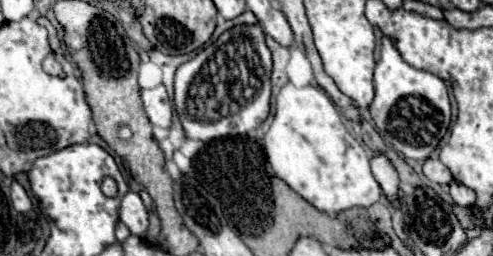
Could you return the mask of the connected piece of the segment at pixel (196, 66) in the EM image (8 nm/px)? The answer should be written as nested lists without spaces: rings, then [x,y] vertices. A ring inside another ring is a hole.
[[[260,23],[256,25],[236,25],[228,31],[224,31],[212,45],[208,45],[206,49],[202,49],[194,59],[186,61],[184,65],[178,67],[176,71],[176,79],[174,79],[174,105],[176,105],[176,111],[178,111],[178,117],[184,125],[184,131],[186,131],[186,137],[190,139],[200,139],[200,141],[212,141],[212,139],[218,139],[218,137],[226,137],[226,135],[246,135],[250,129],[256,129],[270,113],[270,75],[272,75],[272,53],[264,41],[264,29]]]

